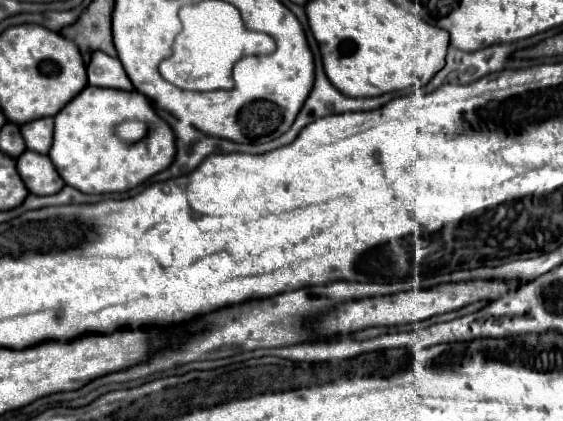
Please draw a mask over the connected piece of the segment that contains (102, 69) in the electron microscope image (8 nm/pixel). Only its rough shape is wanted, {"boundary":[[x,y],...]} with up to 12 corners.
{"boundary":[[102,51],[92,55],[88,83],[132,91],[122,63]]}

